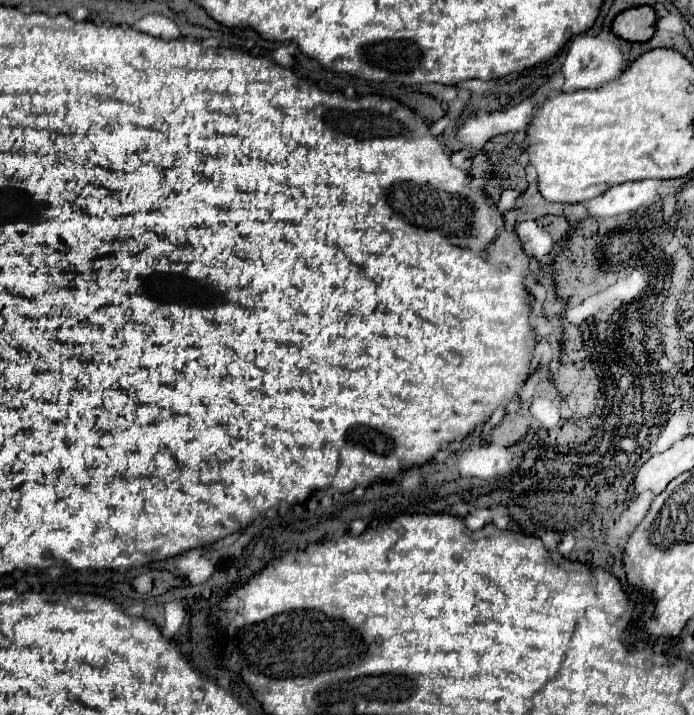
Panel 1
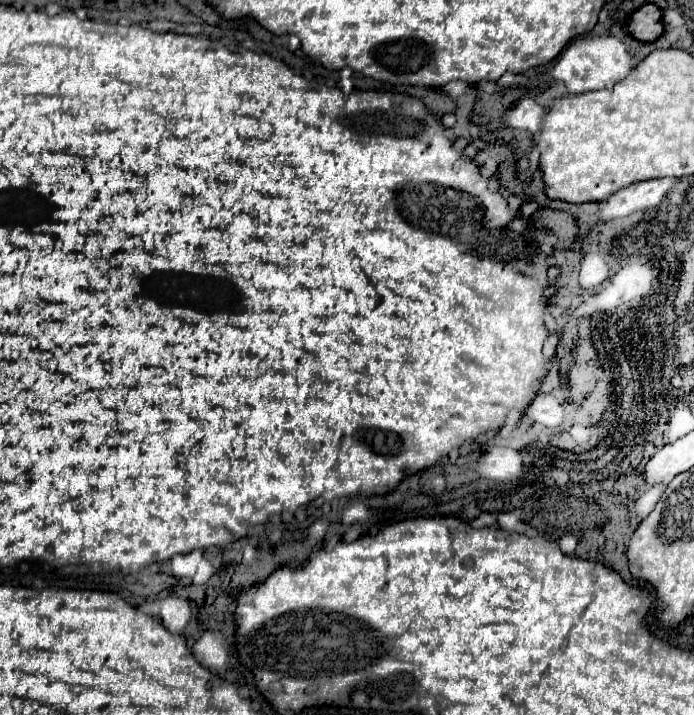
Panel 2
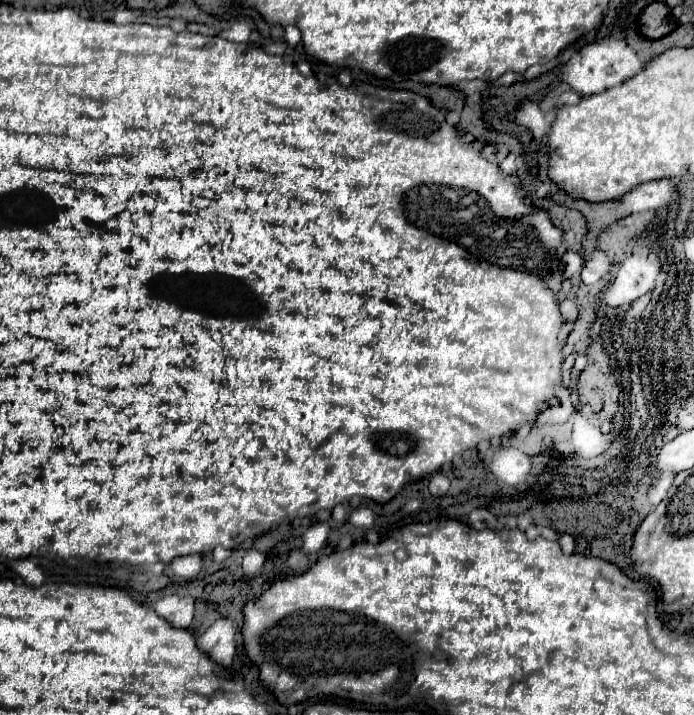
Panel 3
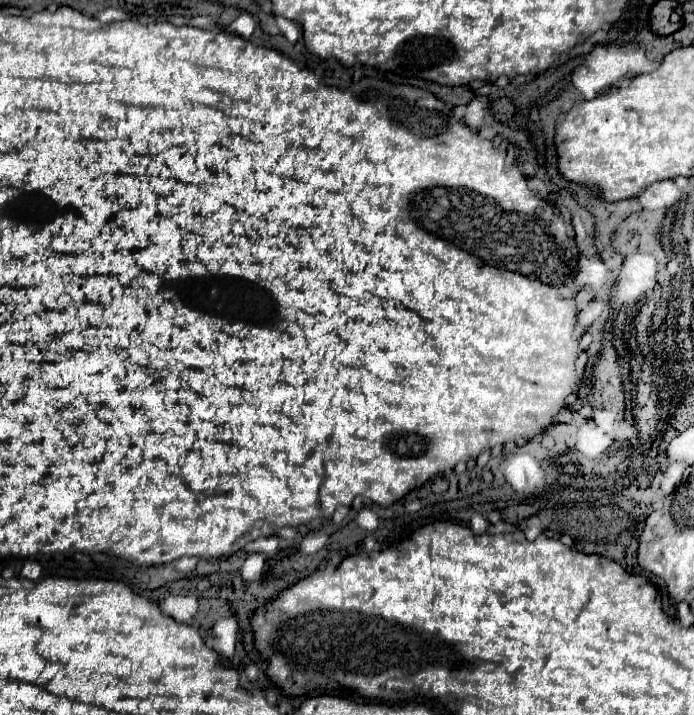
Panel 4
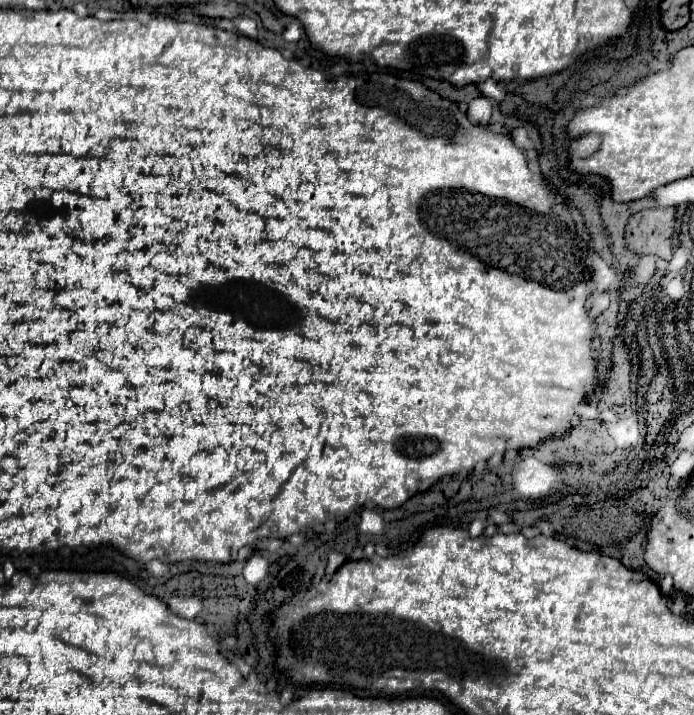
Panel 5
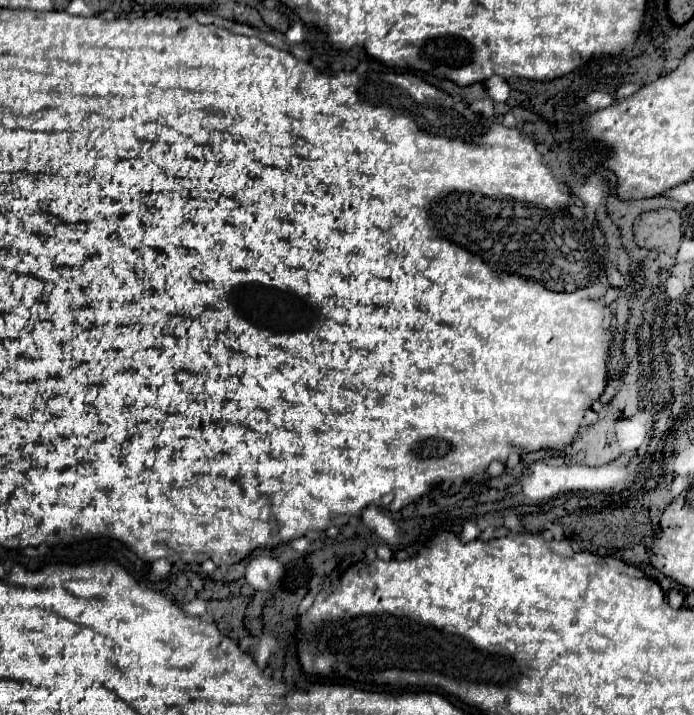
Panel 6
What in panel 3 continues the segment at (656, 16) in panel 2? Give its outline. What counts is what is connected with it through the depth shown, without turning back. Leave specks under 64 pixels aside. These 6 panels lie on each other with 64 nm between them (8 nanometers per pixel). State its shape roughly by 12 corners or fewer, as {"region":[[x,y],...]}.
{"region":[[652,2],[638,18],[644,38],[658,40],[676,28],[662,2]]}

